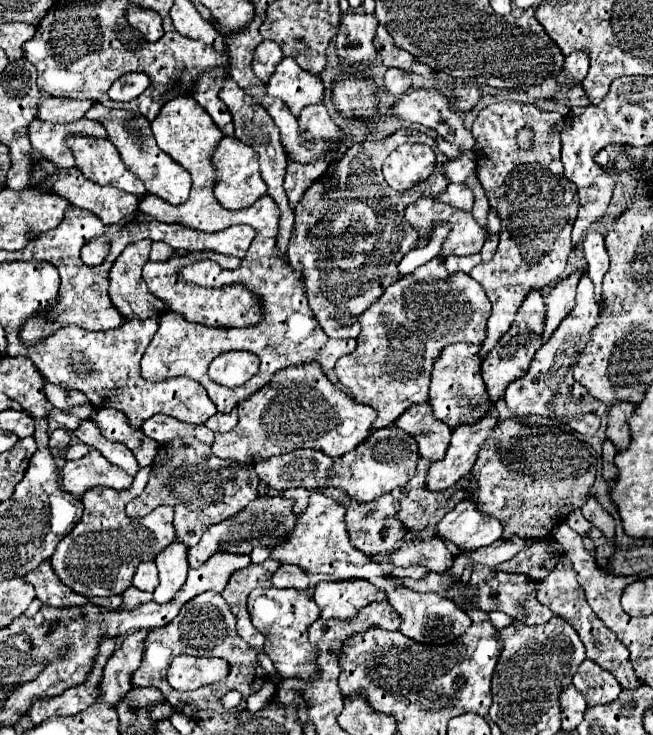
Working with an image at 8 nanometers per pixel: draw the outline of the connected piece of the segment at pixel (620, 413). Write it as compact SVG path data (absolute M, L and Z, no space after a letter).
M619 401L613 403L607 415L607 439L613 441L613 445L617 449L623 449L631 443L631 435L629 435L629 427L627 427L627 419L631 417L631 413L635 411L635 403L631 401Z

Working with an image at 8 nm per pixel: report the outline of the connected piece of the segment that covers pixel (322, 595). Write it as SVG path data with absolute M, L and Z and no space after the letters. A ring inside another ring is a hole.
M339 579L339 581L321 581L315 587L313 599L320 608L321 619L351 619L365 605L373 601L383 601L385 593L365 579Z

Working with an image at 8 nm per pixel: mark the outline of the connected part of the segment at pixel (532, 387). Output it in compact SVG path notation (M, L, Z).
M583 275L579 281L579 287L577 287L575 309L563 319L563 323L557 327L557 331L551 335L551 339L547 343L543 343L541 349L535 353L535 359L533 359L527 375L513 381L505 391L507 407L515 415L545 415L545 417L553 417L561 423L567 423L571 429L575 429L581 435L597 433L601 417L607 411L607 405L599 403L573 377L573 365L577 363L579 353L583 351L583 347L597 323L599 323L599 305L593 295L593 283L587 275Z

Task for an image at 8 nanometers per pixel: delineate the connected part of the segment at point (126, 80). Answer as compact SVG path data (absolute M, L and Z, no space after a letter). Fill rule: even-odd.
M131 73L131 75L123 75L119 81L115 81L109 89L109 97L113 101L131 101L135 99L139 93L143 93L147 87L151 85L151 81L147 79L147 75L141 73Z

